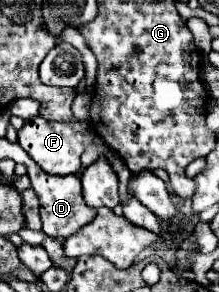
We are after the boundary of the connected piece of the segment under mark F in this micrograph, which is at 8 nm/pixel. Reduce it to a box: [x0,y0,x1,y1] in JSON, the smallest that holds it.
[17,116,93,174]

